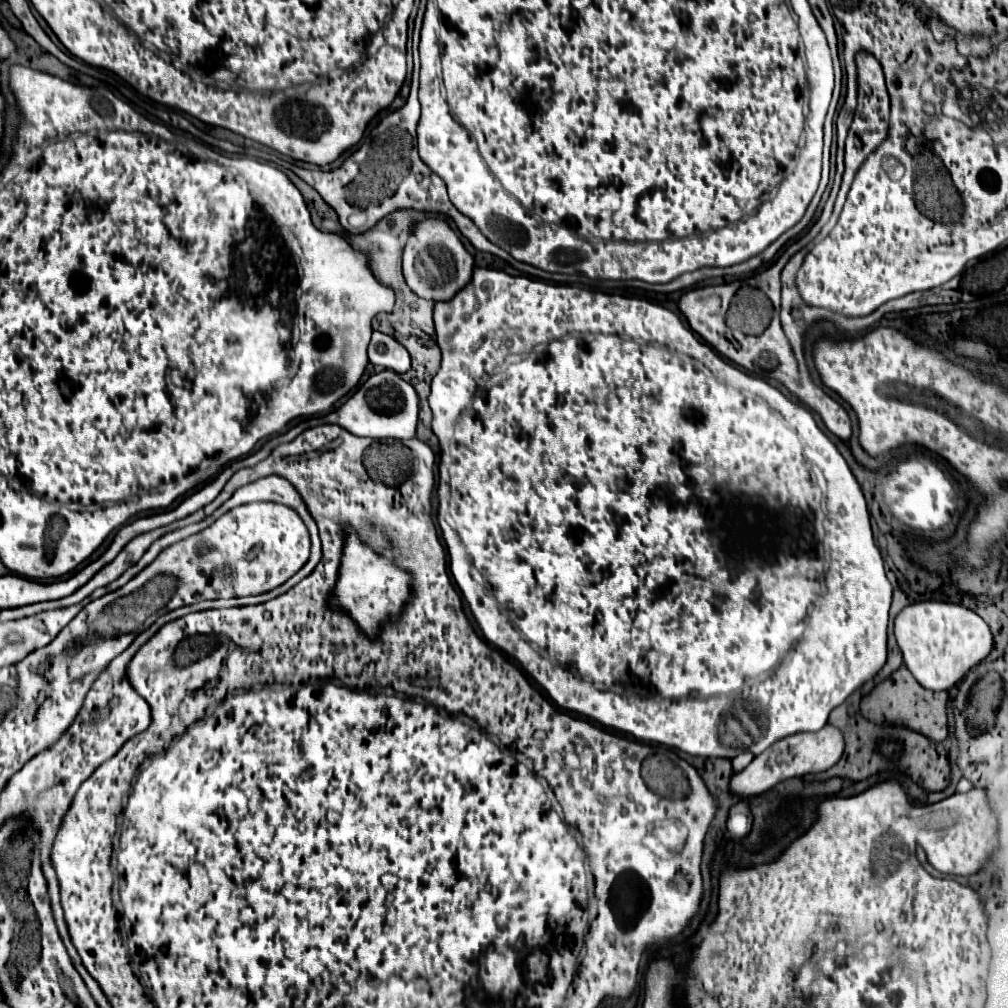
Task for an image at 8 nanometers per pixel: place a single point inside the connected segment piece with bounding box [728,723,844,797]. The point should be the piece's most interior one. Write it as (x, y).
(802, 753)

